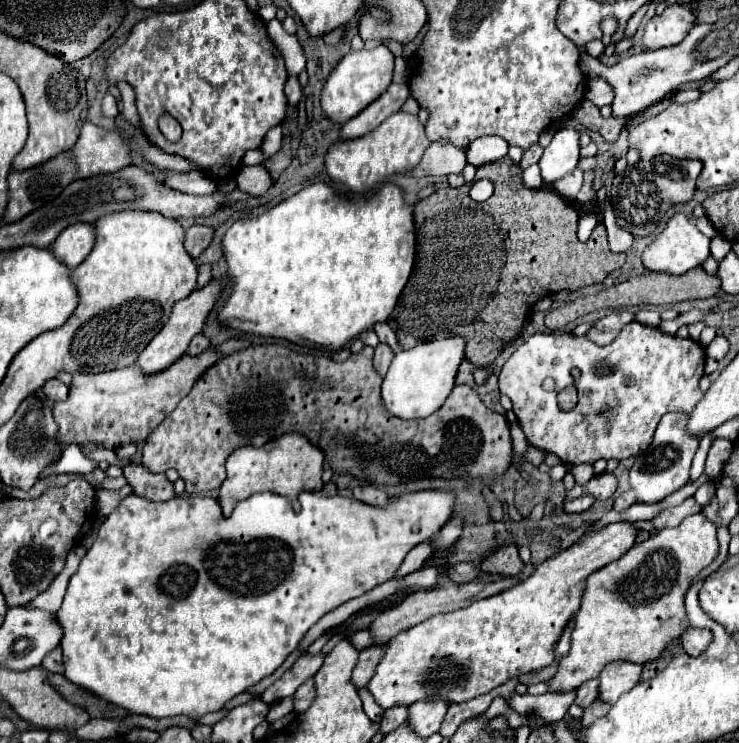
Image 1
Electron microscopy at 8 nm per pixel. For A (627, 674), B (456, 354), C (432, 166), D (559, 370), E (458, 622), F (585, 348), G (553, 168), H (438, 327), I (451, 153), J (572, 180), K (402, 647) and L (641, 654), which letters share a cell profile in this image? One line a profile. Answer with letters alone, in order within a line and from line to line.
A
B
C I
D F
E K
G
H
J
L

